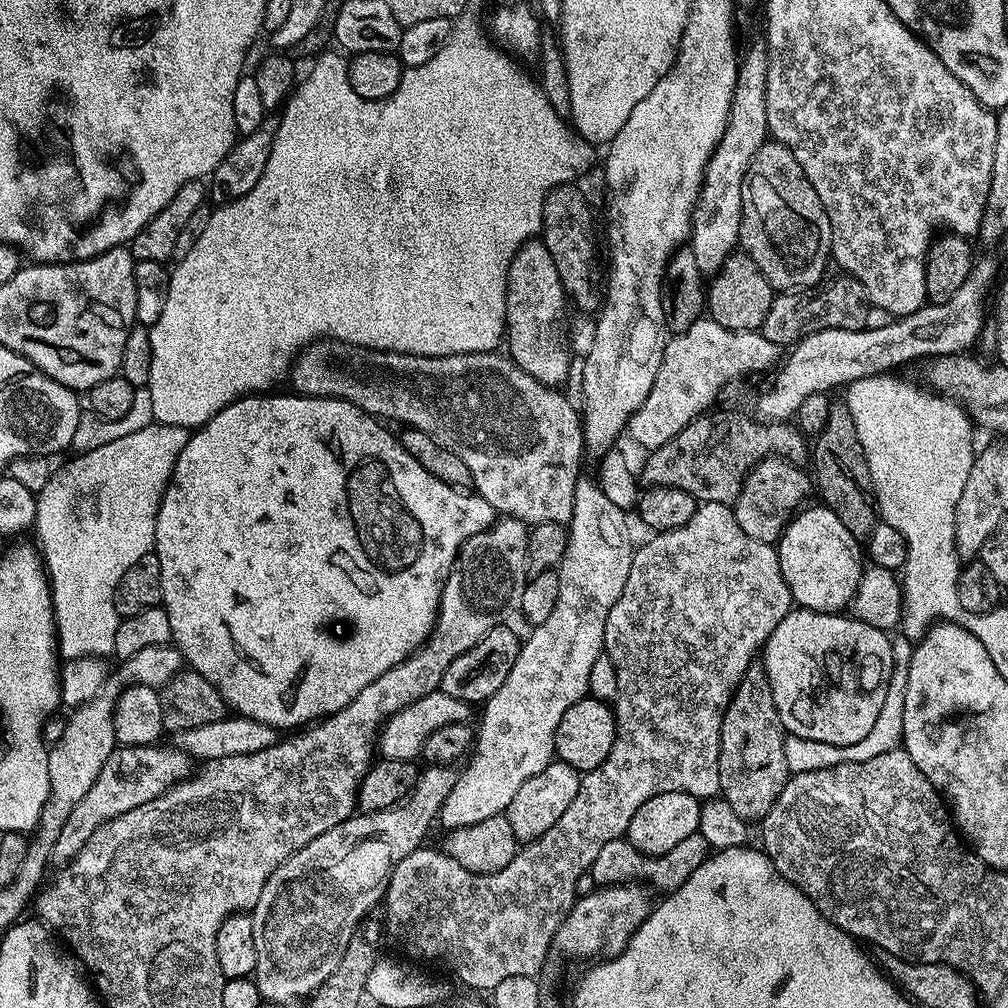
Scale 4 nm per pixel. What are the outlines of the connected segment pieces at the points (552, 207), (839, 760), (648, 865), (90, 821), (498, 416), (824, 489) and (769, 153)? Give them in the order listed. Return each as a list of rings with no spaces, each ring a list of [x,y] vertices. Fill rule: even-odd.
[[[575,183],[560,184],[543,203],[543,226],[541,237],[550,250],[562,278],[565,295],[584,312],[595,313],[603,303],[604,296],[594,279],[589,277],[596,254],[596,232],[592,228],[592,212],[583,192]]]
[[[893,633],[889,637],[891,642],[891,677],[887,682],[885,701],[882,702],[881,711],[874,722],[873,729],[869,730],[861,741],[844,747],[836,747],[832,743],[816,742],[814,739],[799,738],[792,733],[785,735],[783,754],[786,755],[786,764],[791,775],[832,769],[834,765],[842,765],[850,761],[866,761],[869,758],[877,757],[878,754],[888,753],[892,749],[901,747],[904,736],[902,719],[905,709],[906,677],[909,674],[914,644],[906,635],[898,633]]]
[[[700,831],[690,834],[690,838],[682,838],[678,846],[666,850],[666,854],[661,856],[646,856],[643,852],[639,852],[627,838],[621,838],[606,842],[606,846],[598,850],[598,858],[594,858],[590,873],[596,886],[639,881],[653,889],[661,888],[661,893],[667,894],[682,886],[682,882],[686,882],[686,878],[690,878],[690,874],[694,874],[694,870],[698,870],[698,866],[703,860],[707,860],[709,855],[708,843],[706,838],[702,838]]]
[[[157,742],[120,746],[110,754],[106,766],[102,766],[102,774],[98,774],[94,786],[90,788],[90,794],[86,794],[86,798],[82,798],[82,802],[74,808],[59,838],[56,839],[51,859],[53,865],[71,864],[86,846],[92,832],[101,824],[158,798],[162,793],[169,792],[175,784],[180,784],[193,775],[193,757],[179,746],[163,748],[162,745],[163,743]]]
[[[321,338],[298,353],[290,369],[291,380],[299,395],[339,396],[371,416],[393,416],[401,420],[401,425],[430,434],[434,442],[446,446],[446,450],[454,450],[454,454],[466,462],[475,495],[486,498],[497,513],[523,520],[529,526],[567,525],[572,519],[576,482],[582,476],[580,459],[586,456],[581,413],[560,390],[538,382],[499,351],[411,356]]]
[[[830,403],[829,414],[826,418],[825,426],[814,436],[814,441],[810,448],[810,475],[814,481],[815,491],[820,492],[823,507],[834,510],[838,518],[842,518],[842,526],[850,530],[850,534],[857,542],[863,541],[874,530],[878,523],[878,512],[873,501],[856,485],[856,480],[840,465],[840,460],[857,460],[862,456],[862,449],[858,442],[858,430],[854,426],[854,418],[850,414],[847,403]]]
[[[769,139],[754,154],[748,167],[748,178],[742,198],[742,226],[739,247],[748,253],[758,270],[776,290],[803,290],[813,287],[825,279],[832,255],[832,223],[814,190],[806,178],[798,158],[785,144]]]

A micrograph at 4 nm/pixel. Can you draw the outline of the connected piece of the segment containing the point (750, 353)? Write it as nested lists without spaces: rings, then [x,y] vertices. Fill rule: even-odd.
[[[710,318],[696,320],[690,330],[677,332],[668,340],[654,386],[646,401],[628,420],[627,435],[630,434],[645,450],[654,451],[677,436],[691,420],[711,409],[716,395],[727,384],[751,372],[775,369],[781,356],[781,345],[767,340],[759,330],[730,330],[726,326],[718,326],[718,322]]]

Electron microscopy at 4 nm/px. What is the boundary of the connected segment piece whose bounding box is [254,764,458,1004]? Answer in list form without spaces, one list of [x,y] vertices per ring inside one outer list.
[[[434,764],[425,769],[425,772],[423,769],[417,775],[416,785],[399,804],[386,810],[360,812],[349,816],[347,820],[338,822],[338,826],[326,830],[326,834],[318,834],[318,838],[302,846],[279,864],[274,874],[270,874],[262,890],[262,898],[254,909],[258,950],[254,979],[265,1001],[273,1000],[276,1004],[284,1004],[299,996],[311,997],[322,986],[322,982],[326,982],[326,978],[334,974],[334,966],[342,962],[342,954],[346,954],[350,938],[371,913],[368,911],[383,901],[394,866],[398,866],[398,862],[402,862],[406,854],[425,843],[424,835],[439,817],[440,807],[444,805],[446,794],[450,794],[458,775],[457,769],[452,769],[448,764]]]

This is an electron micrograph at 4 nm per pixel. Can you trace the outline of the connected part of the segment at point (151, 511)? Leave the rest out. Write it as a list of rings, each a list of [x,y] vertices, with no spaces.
[[[149,422],[142,430],[121,431],[119,435],[114,437],[113,440],[106,441],[105,444],[98,445],[97,448],[90,449],[89,452],[82,453],[81,456],[74,457],[73,460],[66,461],[61,468],[59,465],[52,473],[52,480],[42,485],[36,498],[34,533],[36,532],[40,538],[38,548],[42,553],[44,567],[48,573],[48,583],[52,585],[52,609],[56,615],[58,652],[65,661],[68,659],[68,662],[78,661],[84,656],[104,658],[108,656],[107,652],[109,654],[115,653],[116,635],[122,619],[121,610],[116,604],[116,591],[122,582],[122,574],[126,574],[126,570],[130,570],[130,566],[134,566],[134,562],[138,562],[138,558],[142,558],[156,547],[156,523],[160,514],[160,504],[163,502],[164,492],[167,491],[168,485],[172,483],[172,472],[176,468],[176,463],[188,442],[190,432],[187,427],[182,425]]]

